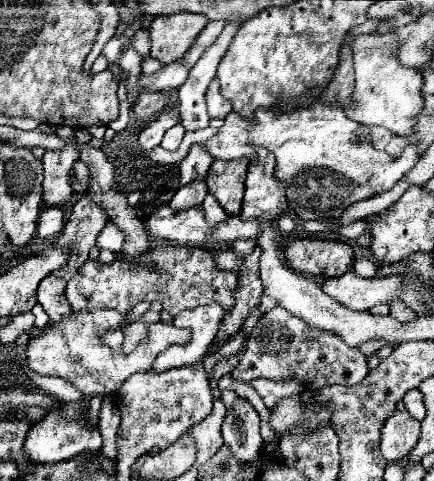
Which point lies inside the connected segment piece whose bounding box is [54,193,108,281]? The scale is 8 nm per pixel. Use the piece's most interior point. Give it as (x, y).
(87, 219)

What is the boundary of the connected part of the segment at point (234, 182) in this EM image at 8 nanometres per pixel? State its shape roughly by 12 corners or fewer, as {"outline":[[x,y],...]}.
{"outline":[[214,159],[208,189],[228,215],[240,213],[248,159]]}

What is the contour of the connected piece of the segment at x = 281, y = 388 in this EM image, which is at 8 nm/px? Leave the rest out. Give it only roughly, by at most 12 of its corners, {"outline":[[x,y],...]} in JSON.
{"outline":[[300,379],[250,383],[268,409],[304,391]]}

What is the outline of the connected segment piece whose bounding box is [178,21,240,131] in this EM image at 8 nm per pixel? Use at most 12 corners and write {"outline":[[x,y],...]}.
{"outline":[[240,25],[224,31],[202,53],[180,85],[178,111],[186,131],[208,127],[206,89]]}

